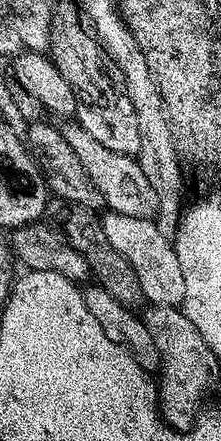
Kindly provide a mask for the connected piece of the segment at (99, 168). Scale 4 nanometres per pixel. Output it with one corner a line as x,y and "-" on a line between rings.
78,124
62,127
65,140
69,140
69,148
77,152
77,160
81,160
85,172
89,172
89,180
101,192
103,201
108,211
125,216
141,216
142,218
154,219
157,212
157,195
153,193
153,187
149,185
149,179
145,177
145,172
141,172
141,164
130,154
112,152
105,148
105,144
100,144
85,132

